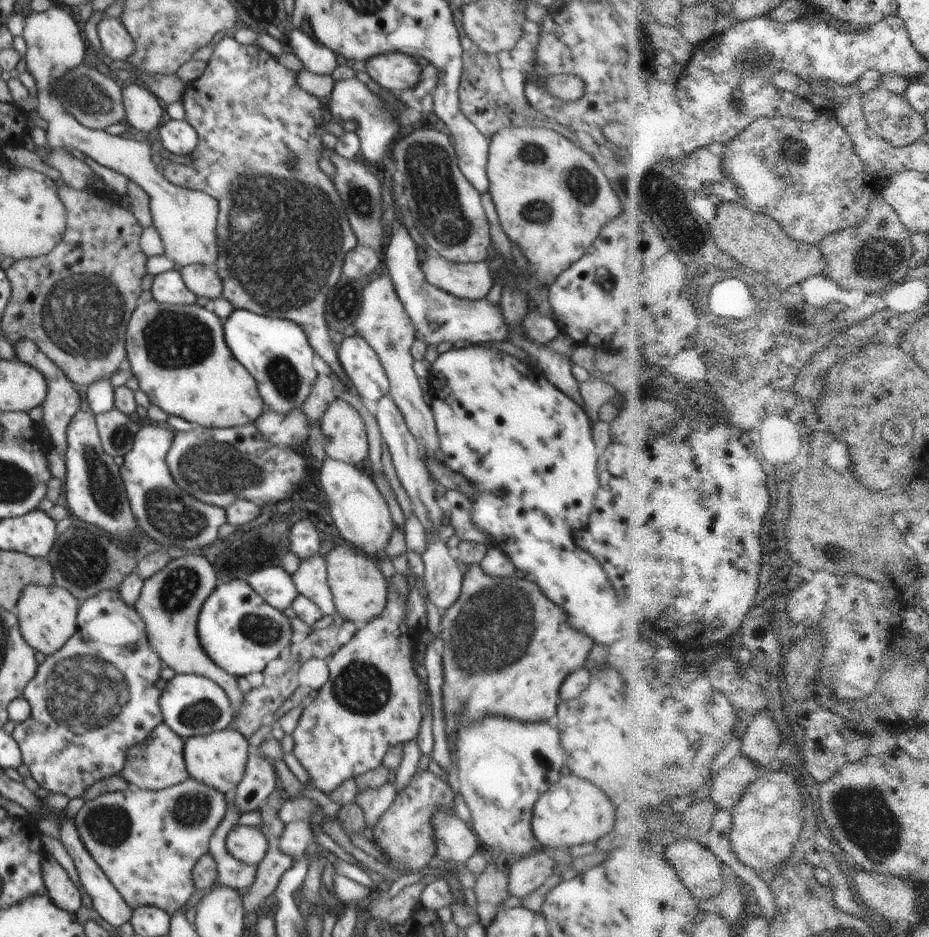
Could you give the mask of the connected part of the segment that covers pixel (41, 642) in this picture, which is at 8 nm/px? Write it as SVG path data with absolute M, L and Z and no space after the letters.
M28 585L21 592L15 611L22 637L32 649L46 657L58 652L78 630L79 604L68 590L57 585Z

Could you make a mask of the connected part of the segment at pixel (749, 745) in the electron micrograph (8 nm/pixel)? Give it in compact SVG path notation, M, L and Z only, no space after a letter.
M767 712L758 715L751 722L742 740L743 747L739 753L752 758L764 770L772 770L776 754L783 742L782 732L775 720L776 718Z

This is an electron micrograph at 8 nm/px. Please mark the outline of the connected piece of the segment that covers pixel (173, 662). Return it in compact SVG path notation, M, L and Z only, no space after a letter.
M189 553L170 560L158 574L143 582L136 611L144 622L152 650L158 654L164 666L170 667L177 674L194 674L218 684L226 692L235 714L240 712L243 696L238 682L234 676L210 660L198 637L197 620L200 610L216 588L216 574L212 564L204 556Z

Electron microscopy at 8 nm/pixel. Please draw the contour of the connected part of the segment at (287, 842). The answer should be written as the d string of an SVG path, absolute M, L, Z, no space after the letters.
M296 820L285 825L280 837L280 850L286 856L290 856L292 861L302 860L302 856L311 844L318 844L318 842L308 822Z

